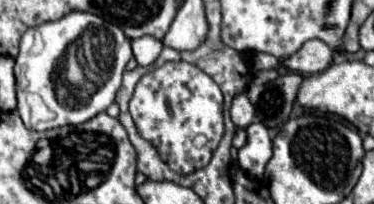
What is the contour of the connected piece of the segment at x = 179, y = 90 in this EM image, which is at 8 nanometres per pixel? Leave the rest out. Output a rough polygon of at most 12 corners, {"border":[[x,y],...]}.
{"border":[[169,61],[141,77],[129,111],[179,175],[223,137],[223,93]]}

